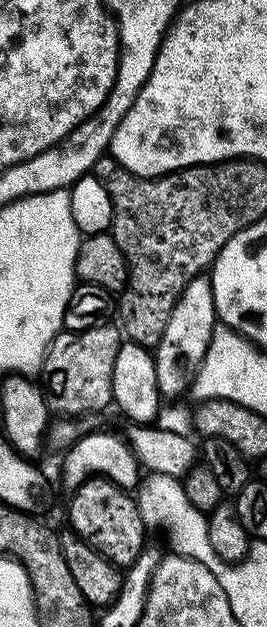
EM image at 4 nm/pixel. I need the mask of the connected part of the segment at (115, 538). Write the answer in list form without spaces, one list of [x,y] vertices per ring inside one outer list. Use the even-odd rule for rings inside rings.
[[[90,480],[72,491],[70,498],[73,498],[69,502],[72,533],[119,567],[128,568],[140,560],[145,550],[147,527],[137,507],[137,499],[130,491],[120,490],[108,480]]]

